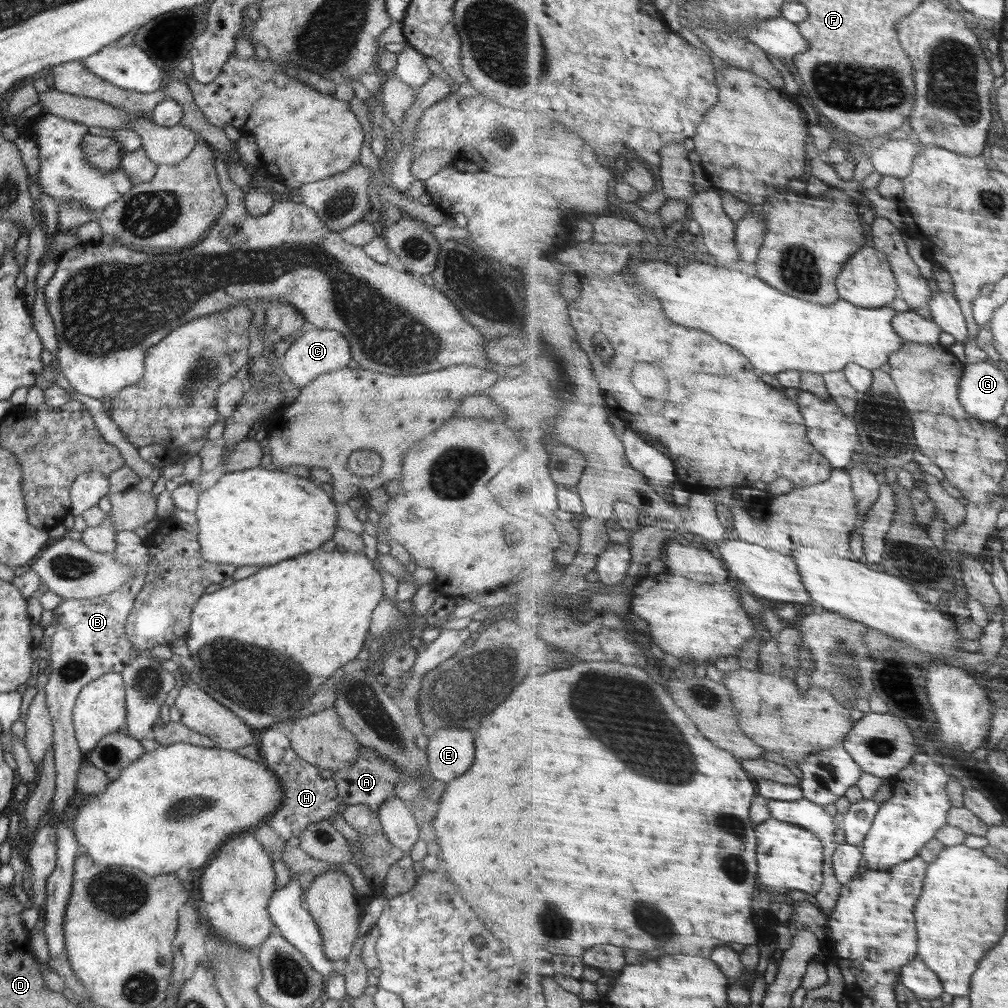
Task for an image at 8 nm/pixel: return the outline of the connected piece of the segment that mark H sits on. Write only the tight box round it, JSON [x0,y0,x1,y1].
[258,728,342,841]

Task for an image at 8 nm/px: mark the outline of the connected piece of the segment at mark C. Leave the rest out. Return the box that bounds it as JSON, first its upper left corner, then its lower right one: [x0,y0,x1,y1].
[280,326,353,389]

